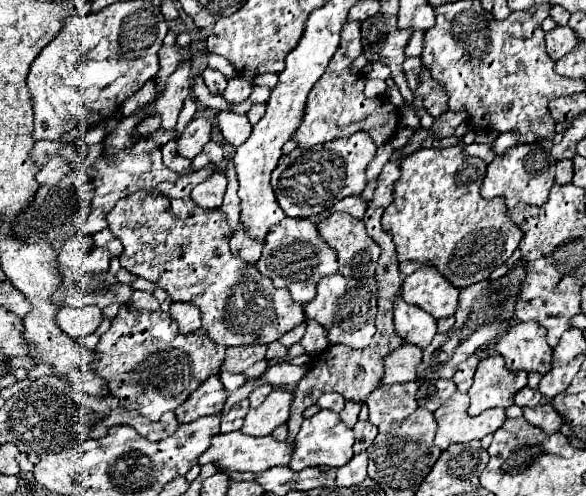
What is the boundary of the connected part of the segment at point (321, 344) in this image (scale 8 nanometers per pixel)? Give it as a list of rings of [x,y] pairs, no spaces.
[[[309,319],[309,321],[307,321],[307,331],[305,331],[305,335],[301,337],[299,343],[307,349],[309,355],[327,349],[327,337],[325,337],[325,333],[323,333],[323,327],[321,327],[317,321],[311,321],[311,319]]]

